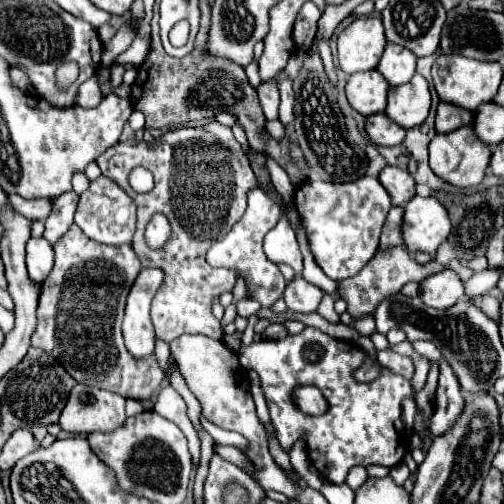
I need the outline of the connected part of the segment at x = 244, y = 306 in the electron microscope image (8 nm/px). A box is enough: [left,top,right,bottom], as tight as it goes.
[237,297,260,318]

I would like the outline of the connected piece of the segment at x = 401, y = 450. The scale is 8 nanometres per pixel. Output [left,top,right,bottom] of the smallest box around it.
[239,327,411,485]

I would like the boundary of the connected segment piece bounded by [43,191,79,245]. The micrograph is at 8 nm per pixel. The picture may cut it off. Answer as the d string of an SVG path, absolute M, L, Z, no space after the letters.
M67 191L55 199L53 211L45 221L45 235L43 235L51 245L55 245L55 241L59 241L59 237L63 237L63 233L67 233L67 229L73 225L73 213L77 201L79 195L73 191Z

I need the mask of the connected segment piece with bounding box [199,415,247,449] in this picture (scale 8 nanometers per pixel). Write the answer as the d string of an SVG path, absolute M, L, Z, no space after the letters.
M203 415L199 417L199 421L201 421L201 427L215 439L215 441L219 441L219 443L225 443L225 445L235 445L237 449L243 449L245 447L245 439L239 435L239 433L231 433L231 431L225 431L225 429L221 429L221 427L217 427L217 425L213 425L211 421L207 421Z

